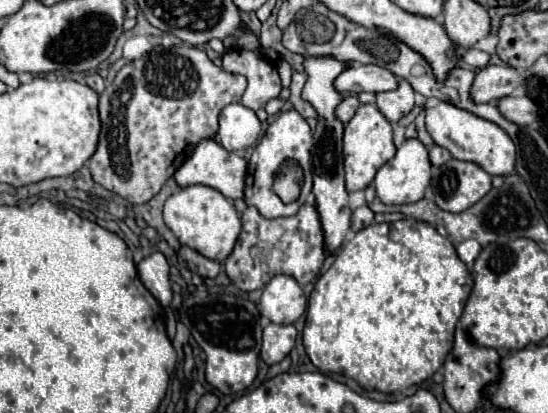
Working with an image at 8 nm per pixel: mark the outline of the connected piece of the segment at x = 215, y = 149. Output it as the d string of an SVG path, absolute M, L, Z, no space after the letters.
M203 140L201 144L197 144L197 148L193 150L191 158L175 172L175 182L179 186L193 186L193 184L205 184L211 186L215 190L219 190L225 198L243 198L243 188L245 188L245 170L247 170L247 162L245 158L227 152L219 142L215 140Z

